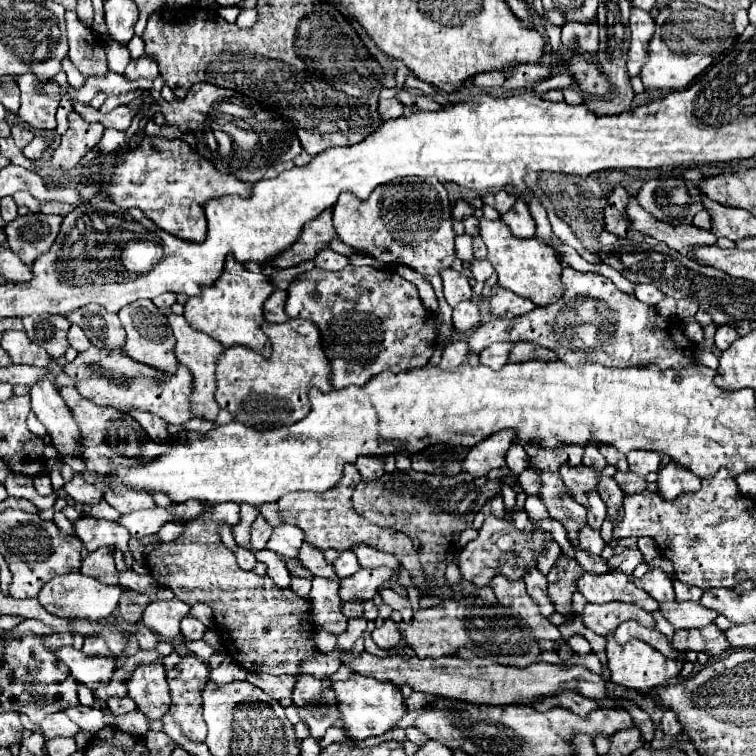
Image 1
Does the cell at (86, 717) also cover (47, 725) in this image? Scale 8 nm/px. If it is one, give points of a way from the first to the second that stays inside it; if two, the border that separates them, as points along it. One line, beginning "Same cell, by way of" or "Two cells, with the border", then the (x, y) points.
Two cells, with the border (63, 711), (73, 722), (75, 722), (75, 724), (78, 724), (81, 727), (81, 731)

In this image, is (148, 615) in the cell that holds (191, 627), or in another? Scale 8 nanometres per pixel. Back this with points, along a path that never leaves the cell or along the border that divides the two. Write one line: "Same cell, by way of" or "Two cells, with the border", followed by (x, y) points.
Two cells, with the border (182, 634), (180, 629), (181, 620), (185, 616), (187, 616), (187, 614), (190, 614)

